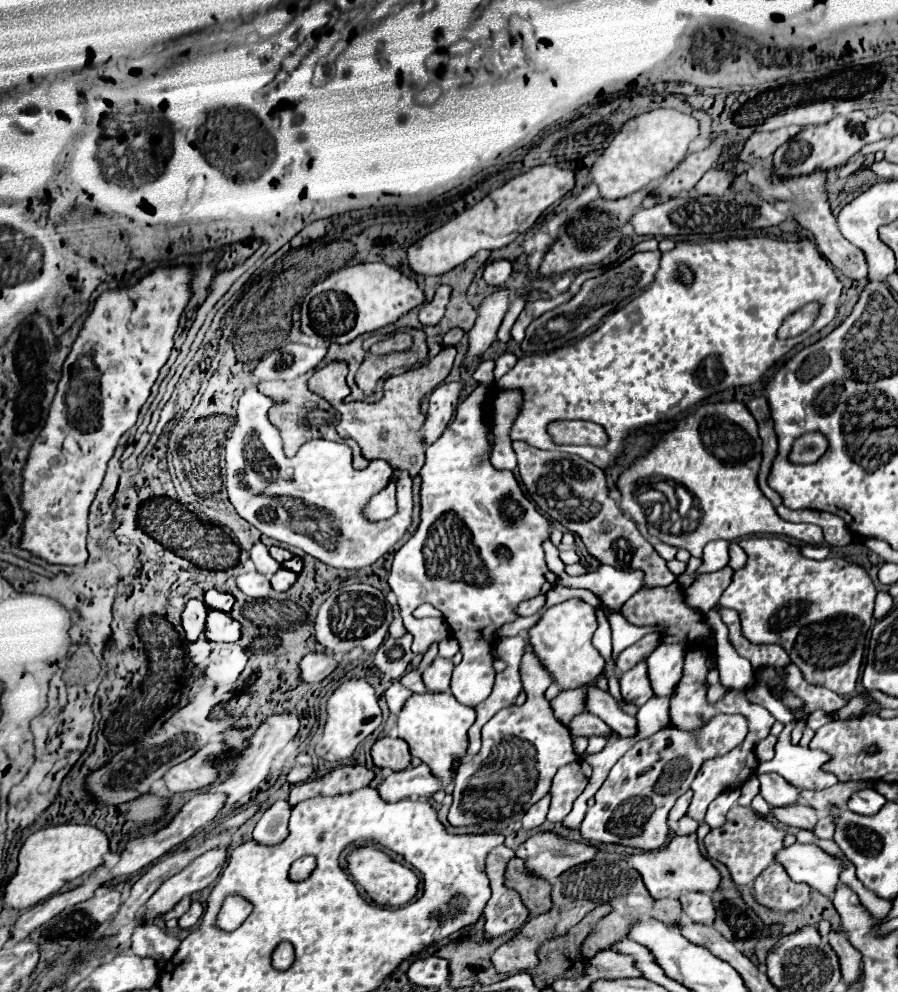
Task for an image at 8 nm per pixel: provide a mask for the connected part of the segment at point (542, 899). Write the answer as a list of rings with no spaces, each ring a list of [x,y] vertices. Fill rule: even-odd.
[[[512,858],[506,876],[508,876],[508,886],[520,892],[524,906],[530,910],[530,918],[550,910],[552,884],[538,880],[538,876],[528,876],[528,872],[524,872],[524,860]]]

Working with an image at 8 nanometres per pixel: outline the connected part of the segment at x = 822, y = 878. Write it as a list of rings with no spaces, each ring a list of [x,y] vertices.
[[[792,844],[782,848],[776,860],[786,868],[794,882],[806,882],[824,896],[834,896],[840,884],[842,860],[814,844]]]

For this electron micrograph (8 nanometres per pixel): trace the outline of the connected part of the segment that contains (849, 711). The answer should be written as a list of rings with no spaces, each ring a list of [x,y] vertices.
[[[854,696],[844,708],[840,708],[836,714],[834,714],[835,719],[848,719],[852,718],[852,716],[858,716],[858,714],[862,714],[862,710],[864,710],[864,704],[866,704],[866,696]]]

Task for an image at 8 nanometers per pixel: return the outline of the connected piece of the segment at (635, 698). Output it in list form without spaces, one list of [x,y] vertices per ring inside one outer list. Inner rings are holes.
[[[646,662],[636,664],[636,668],[620,676],[620,694],[626,702],[634,702],[636,706],[642,706],[646,700],[654,696],[646,674]]]

